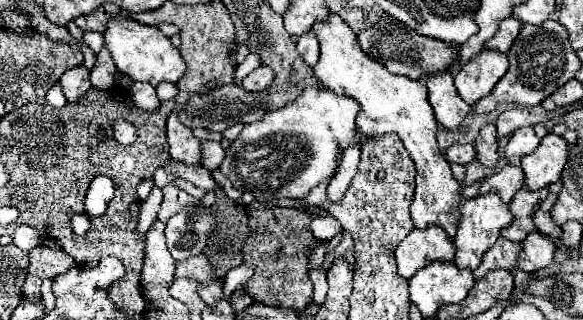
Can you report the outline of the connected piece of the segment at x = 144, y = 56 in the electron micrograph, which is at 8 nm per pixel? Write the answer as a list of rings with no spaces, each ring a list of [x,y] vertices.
[[[119,16],[109,22],[103,36],[105,36],[105,44],[113,56],[117,70],[121,74],[129,76],[131,80],[149,82],[151,86],[157,86],[159,82],[175,84],[187,72],[187,64],[181,58],[179,50],[175,46],[171,46],[171,40],[155,26],[145,26],[127,16]]]

